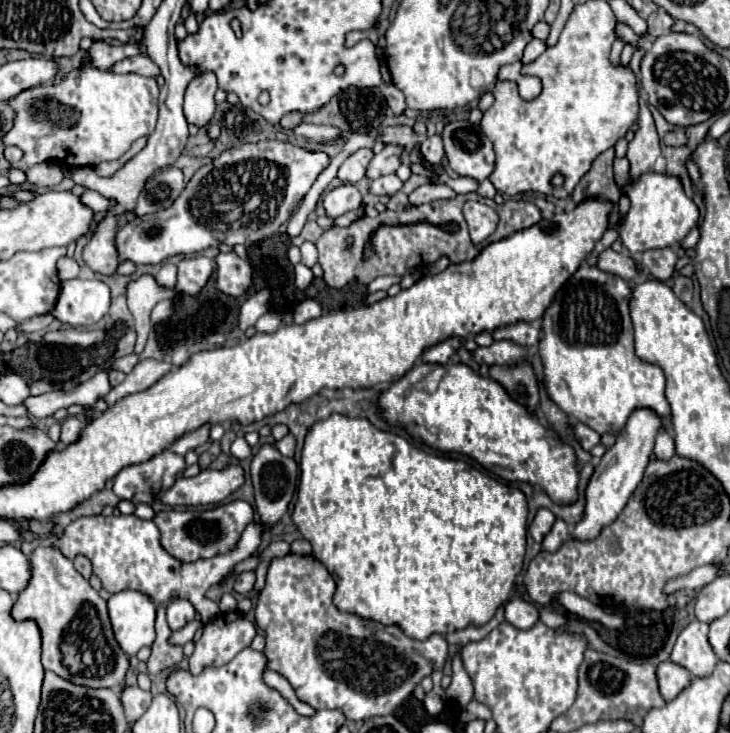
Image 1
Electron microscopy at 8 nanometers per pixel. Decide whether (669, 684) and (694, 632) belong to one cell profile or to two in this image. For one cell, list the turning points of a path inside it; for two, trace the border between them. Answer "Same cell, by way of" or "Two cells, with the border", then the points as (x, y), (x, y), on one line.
Two cells, with the border (670, 659), (672, 660), (672, 662), (680, 664), (680, 666), (686, 668), (686, 670), (690, 672), (690, 674), (693, 677)

